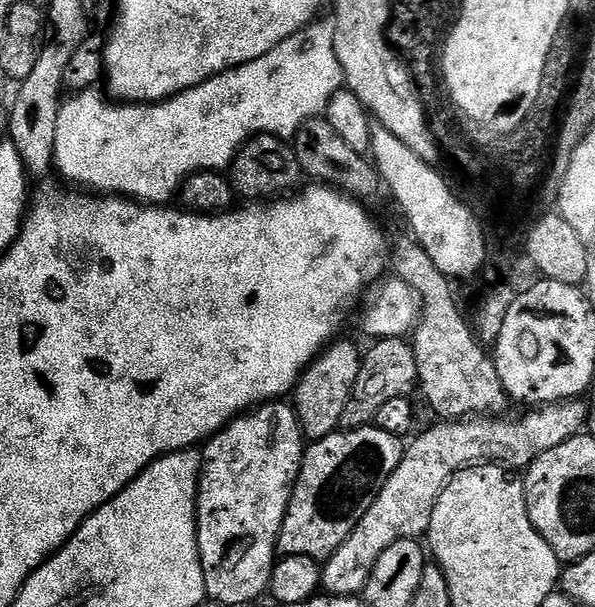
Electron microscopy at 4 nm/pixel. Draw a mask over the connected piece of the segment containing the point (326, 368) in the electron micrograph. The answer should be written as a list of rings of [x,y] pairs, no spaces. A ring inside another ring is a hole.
[[[352,342],[331,343],[304,370],[304,375],[296,383],[294,409],[300,421],[300,431],[309,443],[322,440],[341,429],[342,412],[350,404],[354,384],[358,384],[358,372],[362,361],[362,350]]]

